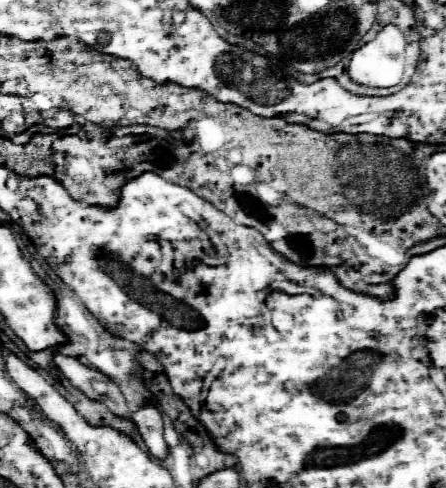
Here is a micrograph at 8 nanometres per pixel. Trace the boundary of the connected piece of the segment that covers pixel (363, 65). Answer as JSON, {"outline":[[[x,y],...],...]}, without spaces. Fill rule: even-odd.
{"outline":[[[385,25],[373,40],[352,53],[347,69],[351,79],[367,87],[397,85],[405,69],[403,37],[399,27]]]}

